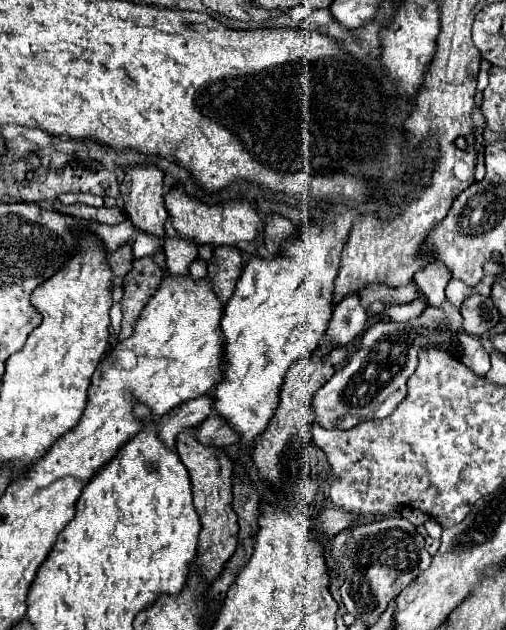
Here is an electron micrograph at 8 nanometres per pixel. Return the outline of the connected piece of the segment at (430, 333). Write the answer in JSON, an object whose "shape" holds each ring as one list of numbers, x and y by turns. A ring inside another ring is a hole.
{"shape":[[445,302,441,308,427,306,425,312,409,322,377,322,363,334,357,358,349,366,341,366,329,382,325,382,313,398,315,424,327,430,349,430,361,422,389,416,405,398,407,378,417,368,417,352,425,346,443,346,453,342,463,318,457,308]]}

